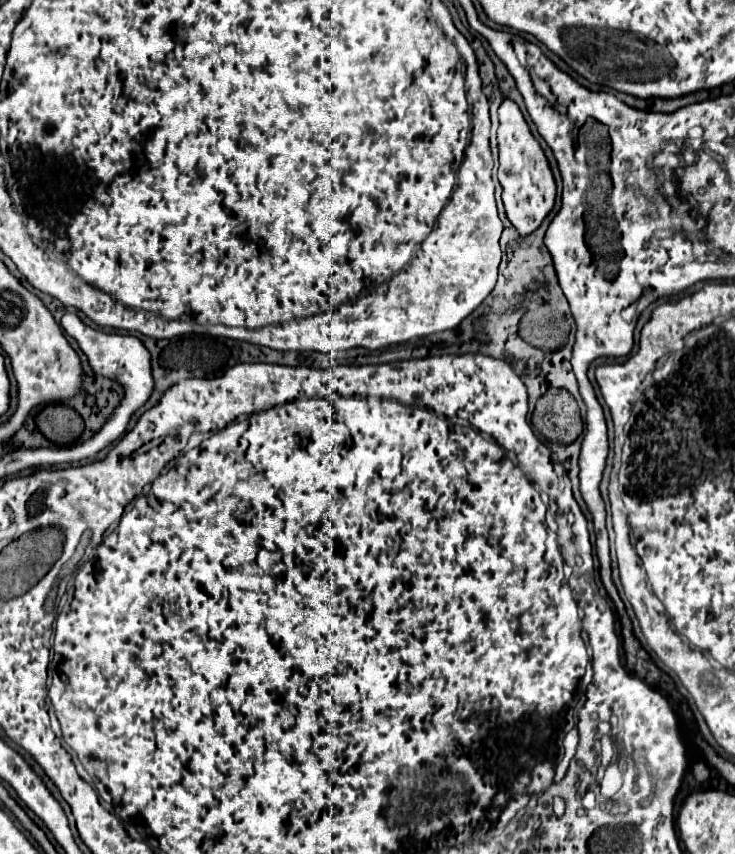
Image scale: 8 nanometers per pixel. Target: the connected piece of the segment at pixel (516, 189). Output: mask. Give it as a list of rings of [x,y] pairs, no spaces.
[[[504,98],[504,102],[498,108],[498,118],[500,118],[498,180],[504,190],[502,200],[504,200],[508,220],[514,224],[514,228],[522,236],[526,236],[526,234],[532,234],[542,224],[546,214],[552,210],[554,198],[556,198],[556,184],[554,184],[554,176],[552,176],[548,158],[546,158],[544,150],[540,148],[538,140],[532,136],[518,104],[510,98]]]

